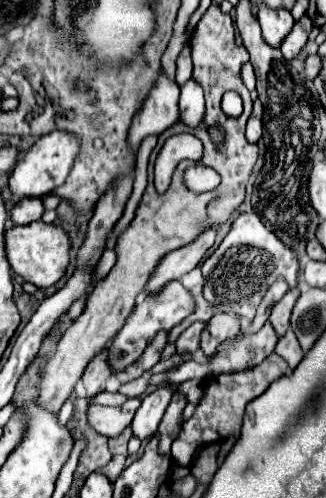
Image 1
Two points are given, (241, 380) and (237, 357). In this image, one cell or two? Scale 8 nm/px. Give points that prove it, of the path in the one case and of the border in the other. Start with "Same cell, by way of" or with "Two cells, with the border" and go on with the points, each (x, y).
Two cells, with the border (204, 381), (222, 373), (252, 369), (252, 367), (262, 363), (268, 355), (275, 352)

